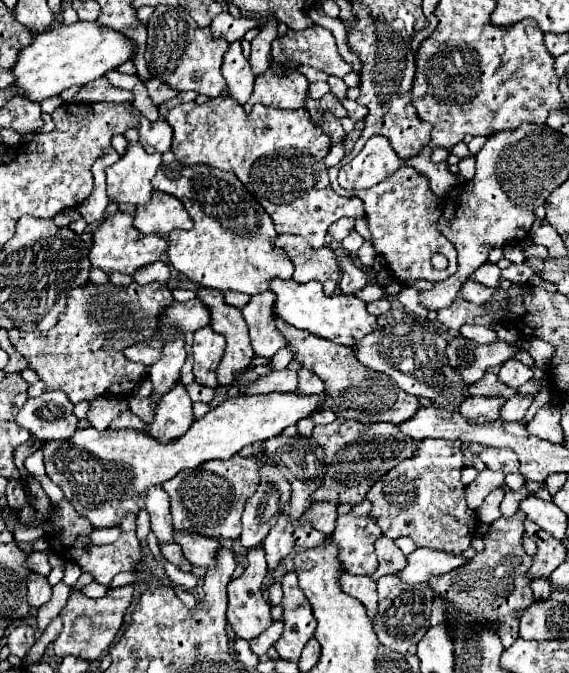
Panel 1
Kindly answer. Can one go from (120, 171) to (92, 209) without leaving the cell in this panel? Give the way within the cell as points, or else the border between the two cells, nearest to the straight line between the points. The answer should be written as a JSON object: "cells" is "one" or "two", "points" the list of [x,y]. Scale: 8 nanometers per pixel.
{"cells":"two","points":[[110,202],[106,191],[105,170],[107,169],[107,166],[112,165],[112,163],[118,162],[121,159],[121,156]]}

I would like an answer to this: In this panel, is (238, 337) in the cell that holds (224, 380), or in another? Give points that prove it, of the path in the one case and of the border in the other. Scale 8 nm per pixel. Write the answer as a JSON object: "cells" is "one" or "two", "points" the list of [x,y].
{"cells":"one","points":[[228,360]]}

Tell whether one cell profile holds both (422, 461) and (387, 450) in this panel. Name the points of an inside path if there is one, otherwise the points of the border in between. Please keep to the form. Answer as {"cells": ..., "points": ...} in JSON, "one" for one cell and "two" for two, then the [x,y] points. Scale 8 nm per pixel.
{"cells":"two","points":[[382,478],[387,472],[394,470],[395,466],[398,466],[403,460],[412,458],[415,455],[418,441]]}

